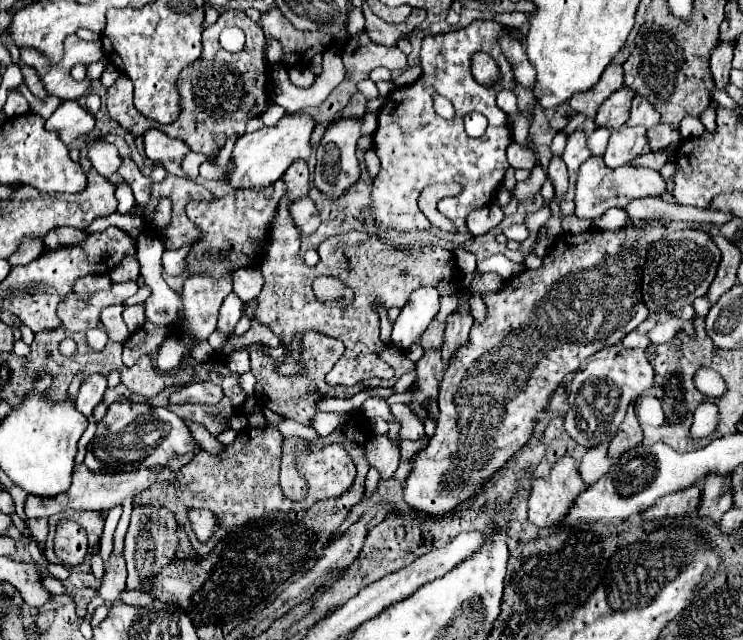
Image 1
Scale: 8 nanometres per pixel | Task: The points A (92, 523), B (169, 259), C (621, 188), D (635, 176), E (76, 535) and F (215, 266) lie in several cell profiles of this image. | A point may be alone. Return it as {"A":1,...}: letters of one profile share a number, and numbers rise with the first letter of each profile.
{"A":1,"B":2,"C":3,"D":3,"E":4,"F":5}

